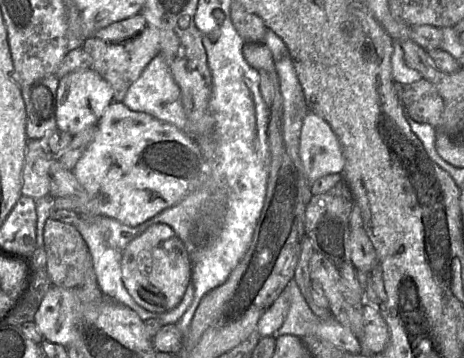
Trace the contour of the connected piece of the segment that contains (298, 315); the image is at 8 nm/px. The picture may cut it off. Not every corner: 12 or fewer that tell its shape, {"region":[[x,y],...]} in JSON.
{"region":[[294,279],[286,287],[290,308],[276,336],[302,338],[320,319]]}

